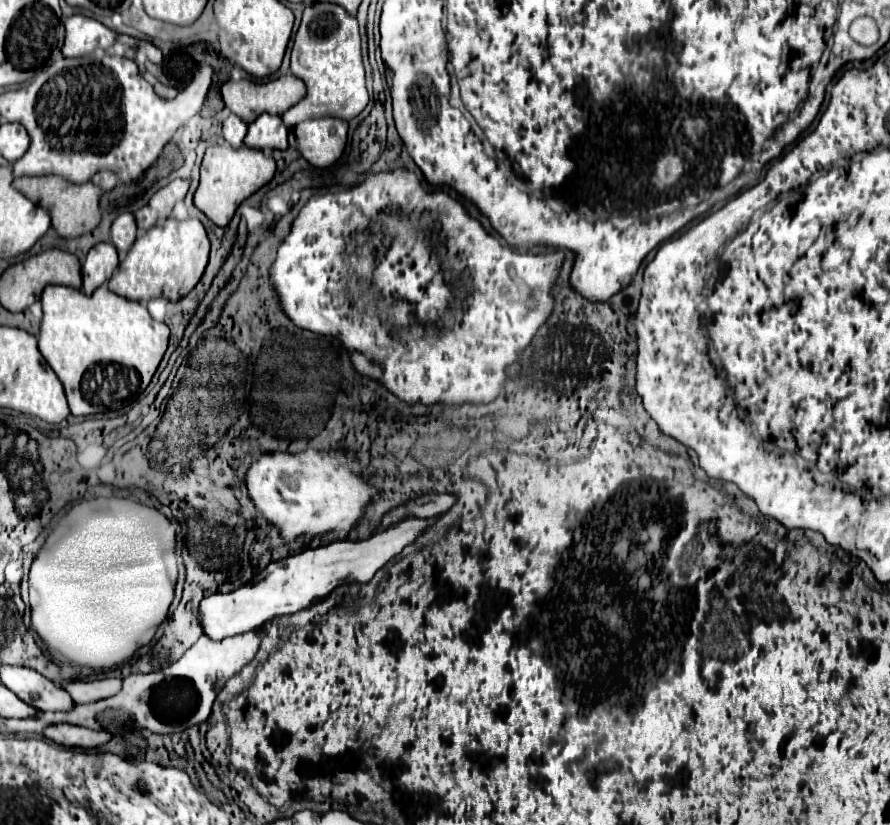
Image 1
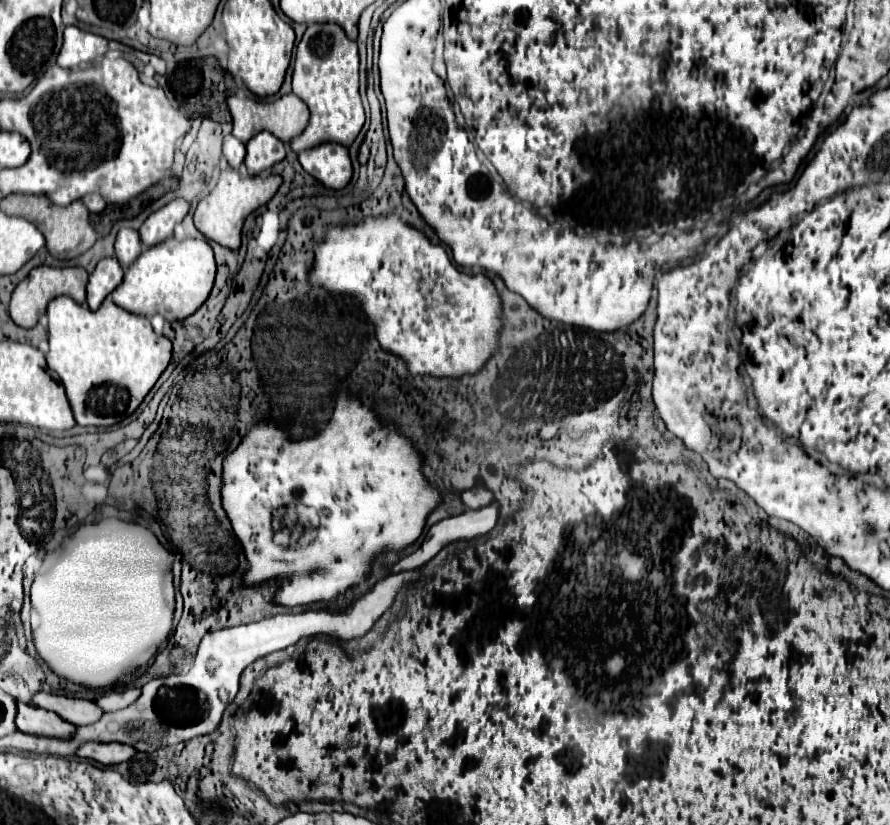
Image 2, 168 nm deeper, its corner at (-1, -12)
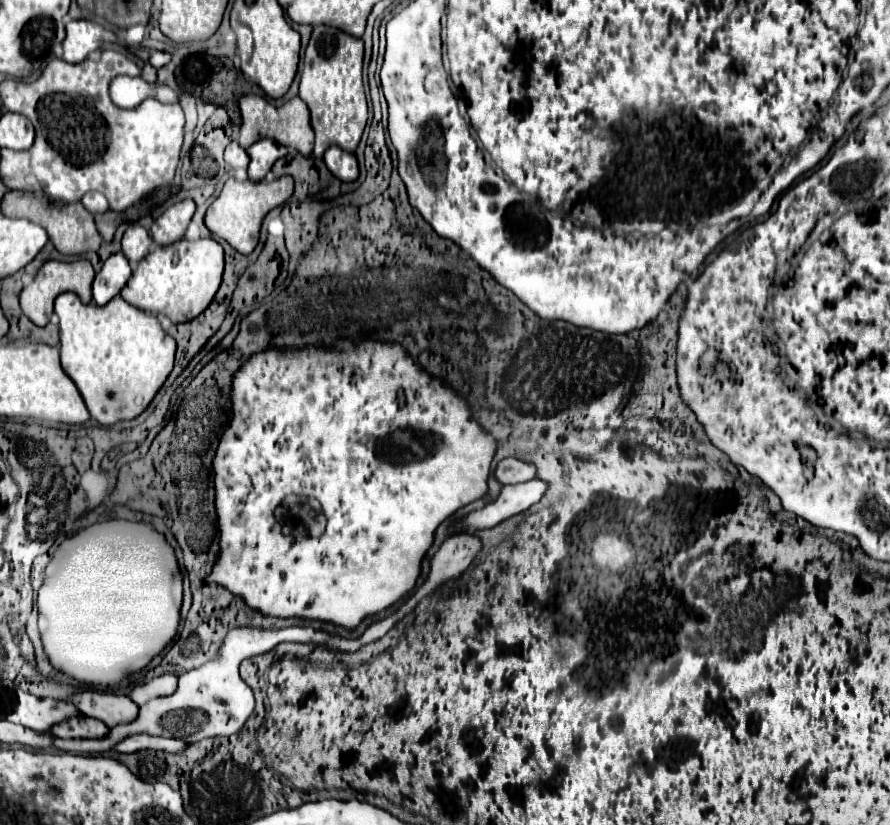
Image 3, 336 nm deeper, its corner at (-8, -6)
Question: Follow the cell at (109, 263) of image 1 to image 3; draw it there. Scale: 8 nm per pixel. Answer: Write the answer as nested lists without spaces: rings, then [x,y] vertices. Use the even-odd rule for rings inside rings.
[[[122,252],[112,254],[94,278],[94,288],[92,288],[94,302],[98,306],[104,306],[106,302],[110,302],[110,298],[114,298],[124,288],[130,274],[132,274],[132,270],[130,270],[130,264],[124,258],[124,254]]]

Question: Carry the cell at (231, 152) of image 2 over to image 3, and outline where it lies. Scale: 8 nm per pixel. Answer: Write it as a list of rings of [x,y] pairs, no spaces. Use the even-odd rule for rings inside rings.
[[[236,140],[226,146],[224,160],[226,160],[226,164],[228,164],[230,168],[234,168],[234,170],[236,170],[236,168],[248,168],[248,162],[250,162],[246,150],[244,150]]]

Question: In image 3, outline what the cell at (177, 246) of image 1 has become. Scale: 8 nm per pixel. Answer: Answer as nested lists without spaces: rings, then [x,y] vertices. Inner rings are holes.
[[[182,238],[170,246],[158,246],[144,260],[140,260],[136,272],[120,294],[128,304],[154,314],[162,312],[174,324],[188,322],[196,318],[206,306],[210,306],[216,290],[220,288],[222,270],[224,250],[216,240],[202,238],[190,242]]]

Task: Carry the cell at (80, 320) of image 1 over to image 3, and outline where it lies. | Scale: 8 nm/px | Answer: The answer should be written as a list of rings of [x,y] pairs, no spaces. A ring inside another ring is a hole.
[[[72,292],[54,302],[60,318],[60,358],[64,372],[78,386],[88,412],[102,426],[138,418],[162,388],[174,366],[176,342],[168,336],[154,314],[130,306],[120,296],[106,306],[82,304]]]

